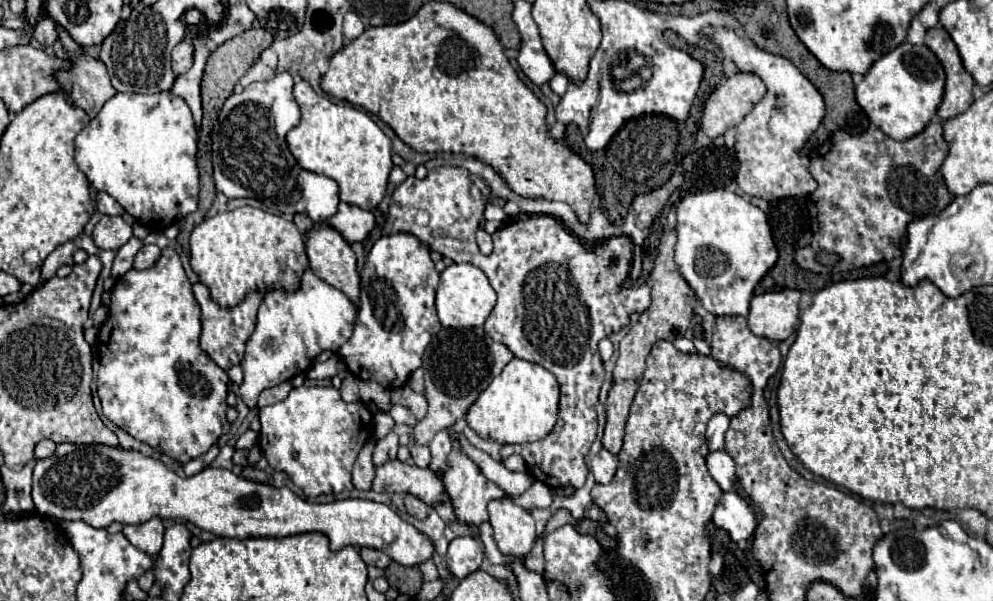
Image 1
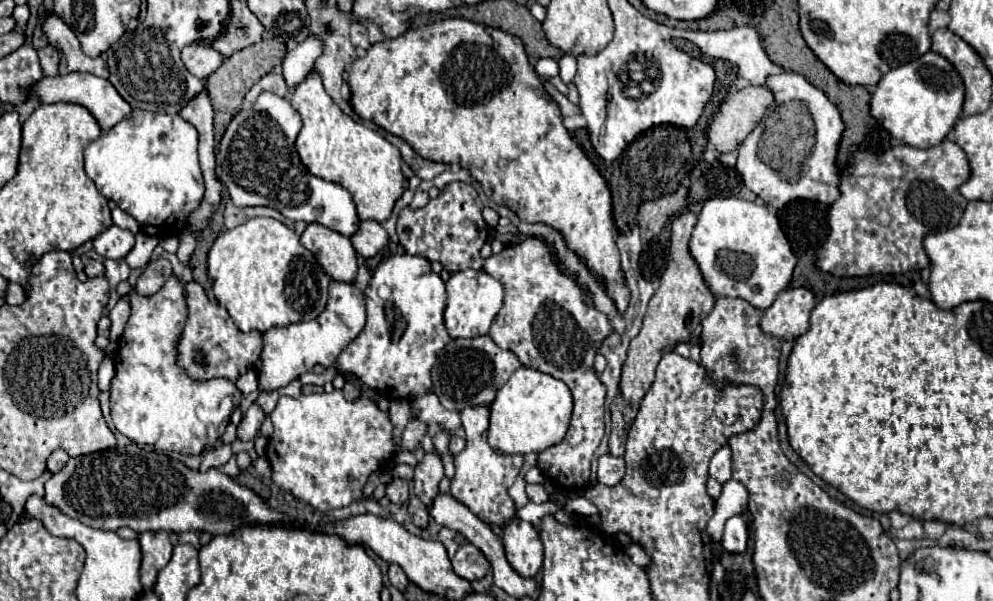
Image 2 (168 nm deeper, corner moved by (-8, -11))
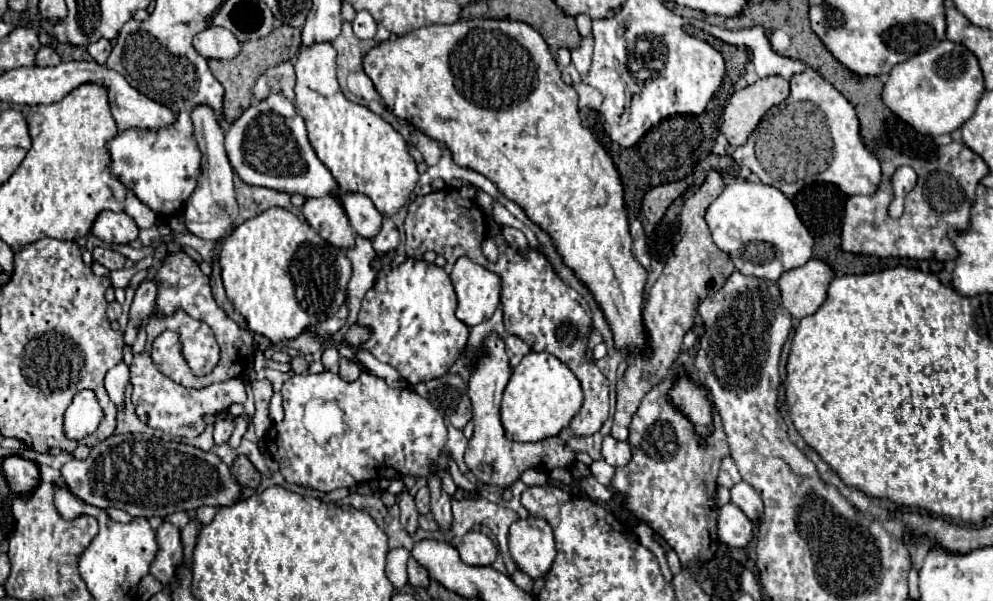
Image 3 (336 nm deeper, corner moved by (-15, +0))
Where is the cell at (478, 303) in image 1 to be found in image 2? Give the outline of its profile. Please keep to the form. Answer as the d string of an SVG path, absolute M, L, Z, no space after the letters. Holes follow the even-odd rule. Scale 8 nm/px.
M465 269L453 273L447 281L447 309L445 309L445 325L453 339L457 337L479 337L487 335L491 321L499 313L503 305L503 285L487 275L485 271Z

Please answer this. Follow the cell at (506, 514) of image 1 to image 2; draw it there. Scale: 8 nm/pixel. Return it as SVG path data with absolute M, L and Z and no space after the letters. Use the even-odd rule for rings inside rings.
M513 519L503 529L503 547L511 567L521 577L535 577L543 565L543 543L537 529L521 519Z

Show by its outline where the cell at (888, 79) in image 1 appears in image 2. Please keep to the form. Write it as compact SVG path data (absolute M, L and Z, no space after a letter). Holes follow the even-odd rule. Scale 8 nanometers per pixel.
M925 53L917 61L891 69L871 97L871 115L891 133L891 137L919 149L941 143L961 117L965 87L957 69L939 53Z

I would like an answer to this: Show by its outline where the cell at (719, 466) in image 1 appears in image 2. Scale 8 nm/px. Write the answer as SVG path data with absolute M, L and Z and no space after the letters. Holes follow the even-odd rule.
M731 479L723 485L721 497L715 501L715 513L707 525L707 533L719 541L721 539L721 529L725 525L725 521L733 515L741 515L747 509L747 501L749 501L749 493L745 489L745 485L741 485L739 481Z

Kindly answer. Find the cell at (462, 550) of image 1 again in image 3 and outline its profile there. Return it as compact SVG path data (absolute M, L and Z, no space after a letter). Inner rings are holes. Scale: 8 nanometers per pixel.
M468 532L462 538L458 552L462 562L470 566L490 566L498 554L494 542L482 532Z

